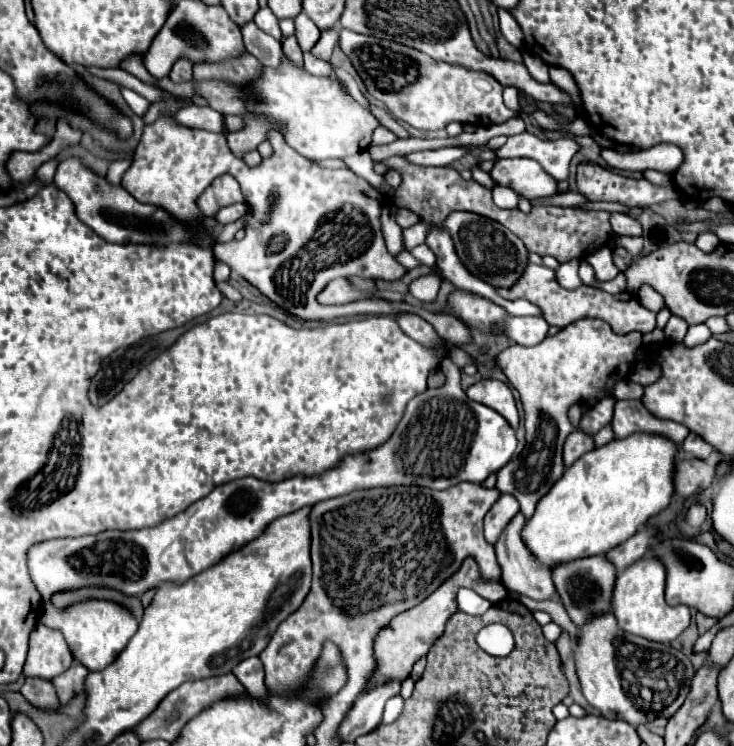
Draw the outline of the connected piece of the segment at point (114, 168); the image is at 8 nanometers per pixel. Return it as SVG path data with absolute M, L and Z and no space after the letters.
M120 159L120 161L114 161L108 169L108 175L106 179L113 185L119 186L121 184L122 175L126 171L126 167L130 167L130 159Z

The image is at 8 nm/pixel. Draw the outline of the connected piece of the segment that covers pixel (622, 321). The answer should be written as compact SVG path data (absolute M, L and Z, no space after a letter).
M528 263L526 271L522 273L522 279L518 283L514 283L514 287L510 289L498 289L498 293L504 299L528 299L534 305L538 305L544 313L544 319L548 321L548 325L554 327L566 327L572 321L584 319L584 317L598 317L602 321L606 321L614 333L618 335L626 335L630 331L640 331L640 333L650 333L656 327L656 315L648 309L644 309L636 295L632 293L618 293L618 295L610 295L604 293L600 289L592 289L592 287L578 287L578 289L562 289L556 281L556 273L554 269L548 269L544 265L532 265Z

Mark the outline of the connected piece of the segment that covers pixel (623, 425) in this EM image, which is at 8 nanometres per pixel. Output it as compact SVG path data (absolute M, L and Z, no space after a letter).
M618 401L614 407L614 419L612 419L612 429L616 433L616 439L624 439L632 433L658 433L670 437L674 443L682 443L686 435L690 433L688 427L678 425L668 419L658 419L654 417L642 401Z

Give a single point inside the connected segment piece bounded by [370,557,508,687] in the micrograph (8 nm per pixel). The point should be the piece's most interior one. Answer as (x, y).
(409, 636)

